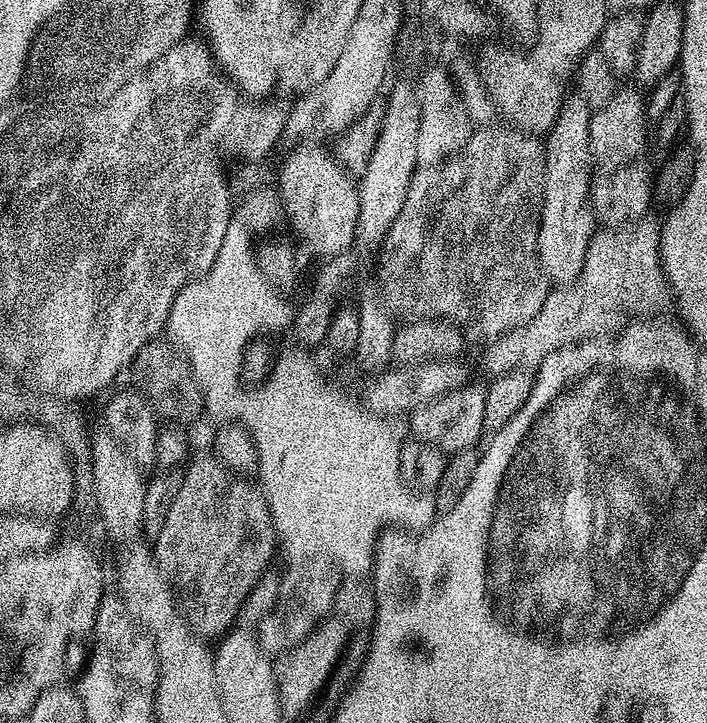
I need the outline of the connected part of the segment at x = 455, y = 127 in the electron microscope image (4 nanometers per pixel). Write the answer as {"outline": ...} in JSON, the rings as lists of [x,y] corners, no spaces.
{"outline":[[[438,68],[423,71],[421,73],[422,77],[419,82],[416,82],[417,96],[419,98],[419,128],[418,128],[418,139],[417,139],[417,163],[421,165],[425,164],[438,164],[443,161],[446,157],[452,156],[453,153],[457,152],[458,149],[461,149],[462,146],[469,141],[470,137],[474,131],[474,121],[470,117],[462,98],[458,93],[454,81],[449,75],[447,69]]]}

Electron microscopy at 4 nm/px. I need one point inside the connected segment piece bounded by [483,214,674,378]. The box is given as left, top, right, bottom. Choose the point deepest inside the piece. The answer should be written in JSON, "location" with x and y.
{"location":[622,281]}

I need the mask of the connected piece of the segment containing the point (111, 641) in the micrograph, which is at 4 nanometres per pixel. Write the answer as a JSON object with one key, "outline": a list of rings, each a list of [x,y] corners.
{"outline":[[[106,594],[100,599],[92,636],[100,647],[99,655],[110,662],[110,666],[124,683],[141,690],[155,689],[160,677],[156,647],[151,636],[129,614],[124,599],[119,594]]]}

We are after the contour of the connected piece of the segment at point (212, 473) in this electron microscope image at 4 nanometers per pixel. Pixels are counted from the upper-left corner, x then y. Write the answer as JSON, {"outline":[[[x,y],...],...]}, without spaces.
{"outline":[[[211,454],[189,459],[178,494],[160,521],[158,531],[156,540],[154,536],[156,565],[162,578],[166,578],[184,620],[205,641],[223,637],[237,623],[250,590],[269,571],[268,563],[278,552],[276,527],[263,491],[251,479],[234,475]]]}

